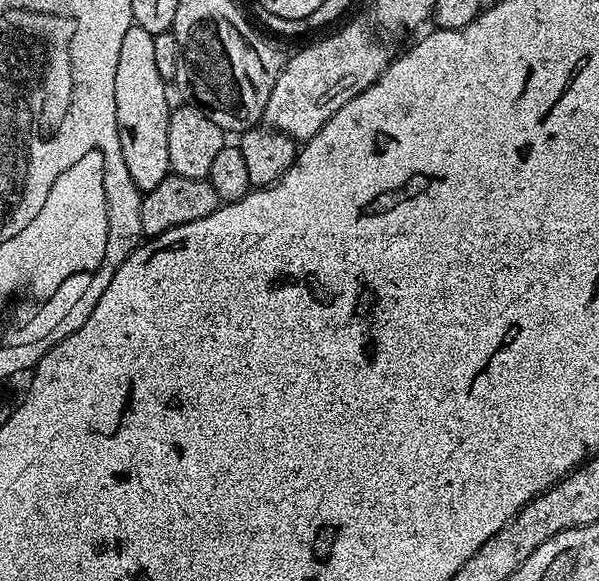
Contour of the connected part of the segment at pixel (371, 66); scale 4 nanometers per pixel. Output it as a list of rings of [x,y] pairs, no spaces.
[[[359,22],[340,25],[336,34],[299,50],[286,59],[273,92],[269,92],[269,104],[263,113],[266,125],[296,140],[311,138],[353,96],[365,92],[369,84],[385,72],[389,53]]]

